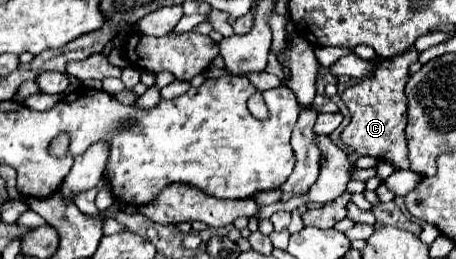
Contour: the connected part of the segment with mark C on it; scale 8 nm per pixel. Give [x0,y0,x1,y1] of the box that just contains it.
[341,47,419,169]

